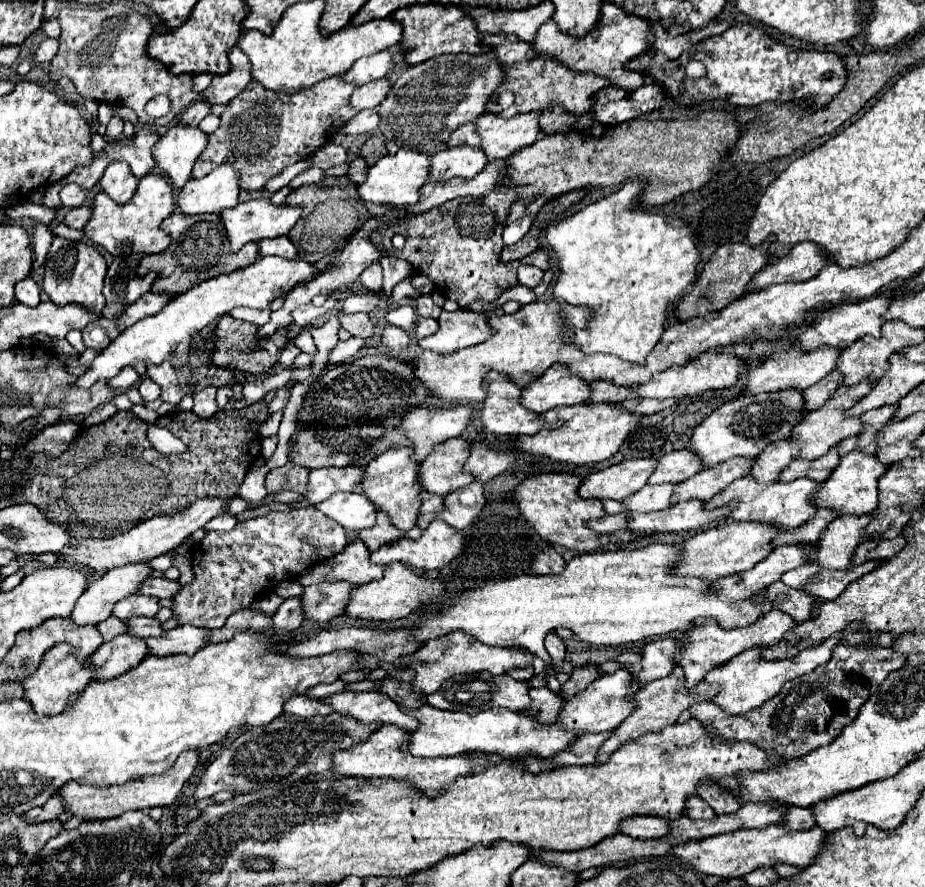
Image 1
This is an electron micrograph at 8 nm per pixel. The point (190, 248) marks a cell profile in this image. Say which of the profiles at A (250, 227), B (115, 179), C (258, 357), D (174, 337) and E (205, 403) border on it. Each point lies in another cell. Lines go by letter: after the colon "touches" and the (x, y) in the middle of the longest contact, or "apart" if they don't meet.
A: touches (228, 238)
B: apart
C: apart
D: touches (216, 276)
E: apart

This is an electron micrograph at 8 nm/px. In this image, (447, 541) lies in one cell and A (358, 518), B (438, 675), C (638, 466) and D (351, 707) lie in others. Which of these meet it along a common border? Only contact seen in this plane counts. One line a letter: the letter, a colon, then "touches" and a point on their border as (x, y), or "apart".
A: apart
B: apart
C: apart
D: apart

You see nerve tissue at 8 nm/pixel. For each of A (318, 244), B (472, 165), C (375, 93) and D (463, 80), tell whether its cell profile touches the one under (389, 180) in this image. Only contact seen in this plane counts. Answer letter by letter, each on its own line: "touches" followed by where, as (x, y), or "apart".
A: touches (359, 195)
B: touches (430, 168)
C: apart
D: touches (415, 150)

